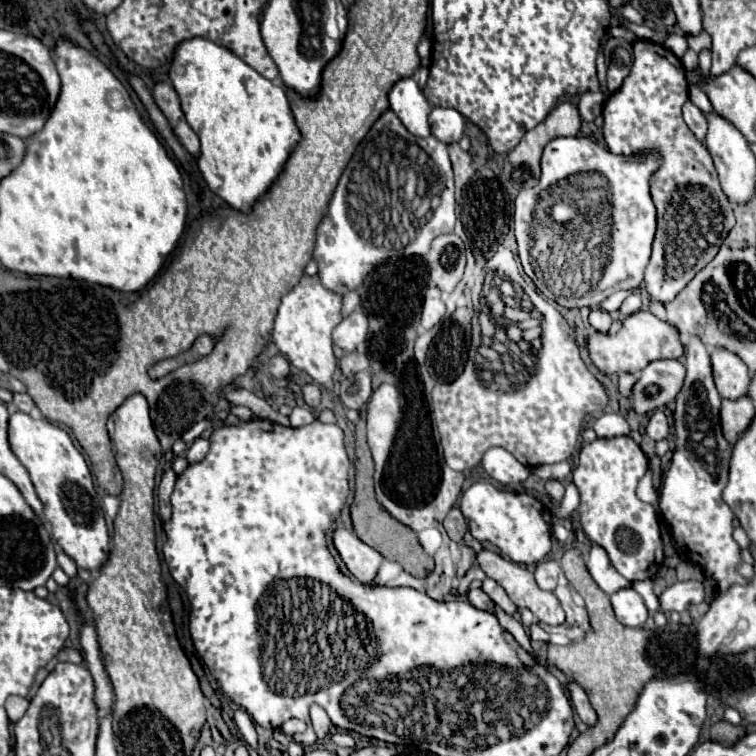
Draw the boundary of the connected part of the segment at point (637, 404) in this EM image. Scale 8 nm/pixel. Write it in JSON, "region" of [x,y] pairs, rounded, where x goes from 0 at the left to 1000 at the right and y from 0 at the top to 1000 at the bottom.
{"region":[[[874,475],[858,480],[837,512],[837,541],[843,546],[858,546],[882,536],[901,517],[903,501],[906,485],[896,475]]]}

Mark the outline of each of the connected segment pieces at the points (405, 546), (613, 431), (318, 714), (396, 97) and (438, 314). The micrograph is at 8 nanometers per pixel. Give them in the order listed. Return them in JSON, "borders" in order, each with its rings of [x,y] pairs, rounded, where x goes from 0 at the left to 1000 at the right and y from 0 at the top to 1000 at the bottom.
{"borders":[[[[478,552],[478,557],[472,560],[470,567],[470,581],[472,581],[472,610],[470,610],[470,663],[464,668],[464,687],[467,687],[467,700],[472,705],[472,710],[480,718],[488,718],[488,724],[493,724],[496,729],[504,729],[504,734],[515,742],[525,742],[533,747],[533,753],[538,758],[544,758],[546,763],[562,763],[573,755],[573,739],[560,729],[557,718],[552,716],[552,708],[536,697],[533,692],[528,692],[525,687],[520,687],[496,660],[496,649],[493,649],[493,607],[488,599],[488,589],[483,581],[483,554]]],[[[798,546],[787,562],[784,562],[790,578],[816,578],[816,575],[832,575],[832,562],[827,552],[816,546]]],[[[414,933],[414,935],[411,935],[411,954],[414,954],[417,970],[419,970],[422,978],[427,978],[427,975],[435,970],[438,959],[440,959],[438,951],[435,951],[435,946],[433,946],[422,933]]],[[[546,102],[530,104],[520,112],[520,118],[515,120],[515,139],[520,144],[520,149],[530,157],[530,163],[538,168],[541,176],[552,179],[552,181],[567,181],[567,147],[570,139],[562,131],[562,126],[557,123],[557,118],[552,115]]],[[[575,377],[565,380],[562,398],[560,398],[560,414],[557,414],[557,430],[560,435],[570,435],[589,414],[589,403],[583,398],[583,385]]]]}

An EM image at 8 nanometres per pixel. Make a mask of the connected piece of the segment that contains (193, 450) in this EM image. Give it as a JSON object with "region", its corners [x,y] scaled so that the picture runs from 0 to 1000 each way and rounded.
{"region":[[[261,581],[250,594],[247,594],[247,610],[250,612],[263,612],[271,607],[271,602],[276,599],[276,581]]]}

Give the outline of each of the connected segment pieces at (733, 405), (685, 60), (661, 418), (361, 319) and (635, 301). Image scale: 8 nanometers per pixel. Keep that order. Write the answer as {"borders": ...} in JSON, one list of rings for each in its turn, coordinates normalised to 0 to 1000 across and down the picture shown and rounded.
{"borders":[[[[980,525],[980,528],[956,528],[954,533],[954,570],[959,575],[959,581],[970,589],[975,583],[975,578],[991,565],[993,554],[999,549],[999,536],[993,533],[991,525]]],[[[909,65],[909,70],[901,75],[901,83],[903,83],[903,89],[906,89],[906,94],[922,94],[922,89],[925,89],[925,78],[922,78],[925,73],[919,70],[919,67],[914,67],[914,65]]],[[[866,546],[866,549],[858,554],[858,560],[856,560],[856,565],[853,565],[853,573],[866,585],[880,581],[880,578],[885,575],[885,560],[884,556],[880,554],[880,549],[877,549],[877,546]]],[[[475,411],[459,417],[443,435],[440,435],[440,454],[448,456],[456,467],[470,464],[470,459],[483,451],[485,446],[485,419]]],[[[835,388],[835,390],[824,398],[819,414],[821,414],[824,419],[832,419],[835,414],[840,414],[840,411],[845,411],[845,409],[848,409],[848,393],[840,390],[840,388]]]]}

